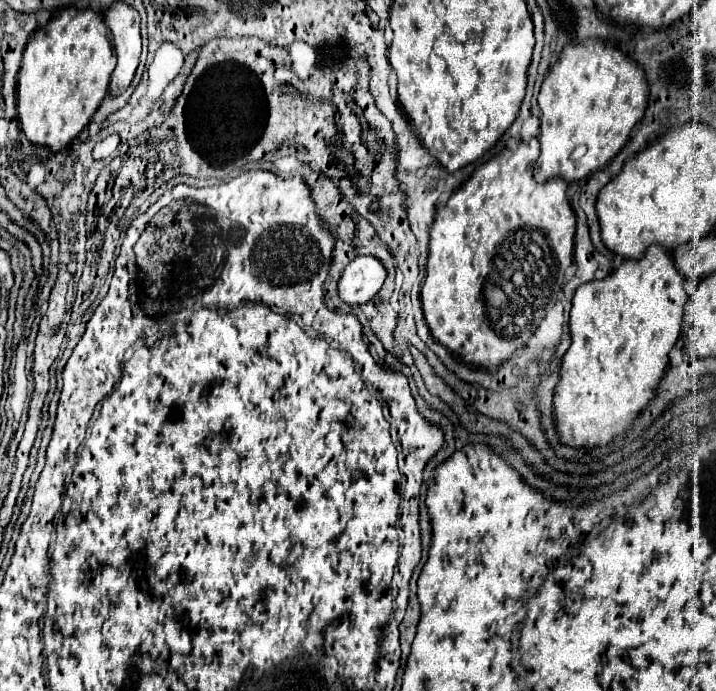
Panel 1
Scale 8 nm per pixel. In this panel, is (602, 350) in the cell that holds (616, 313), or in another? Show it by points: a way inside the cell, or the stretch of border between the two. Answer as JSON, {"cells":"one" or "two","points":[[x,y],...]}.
{"cells":"one","points":[[613,346]]}

